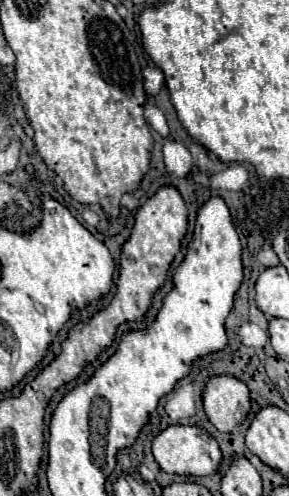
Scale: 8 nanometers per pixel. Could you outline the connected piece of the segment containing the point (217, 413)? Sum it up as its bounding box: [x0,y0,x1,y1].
[202,375,250,433]

